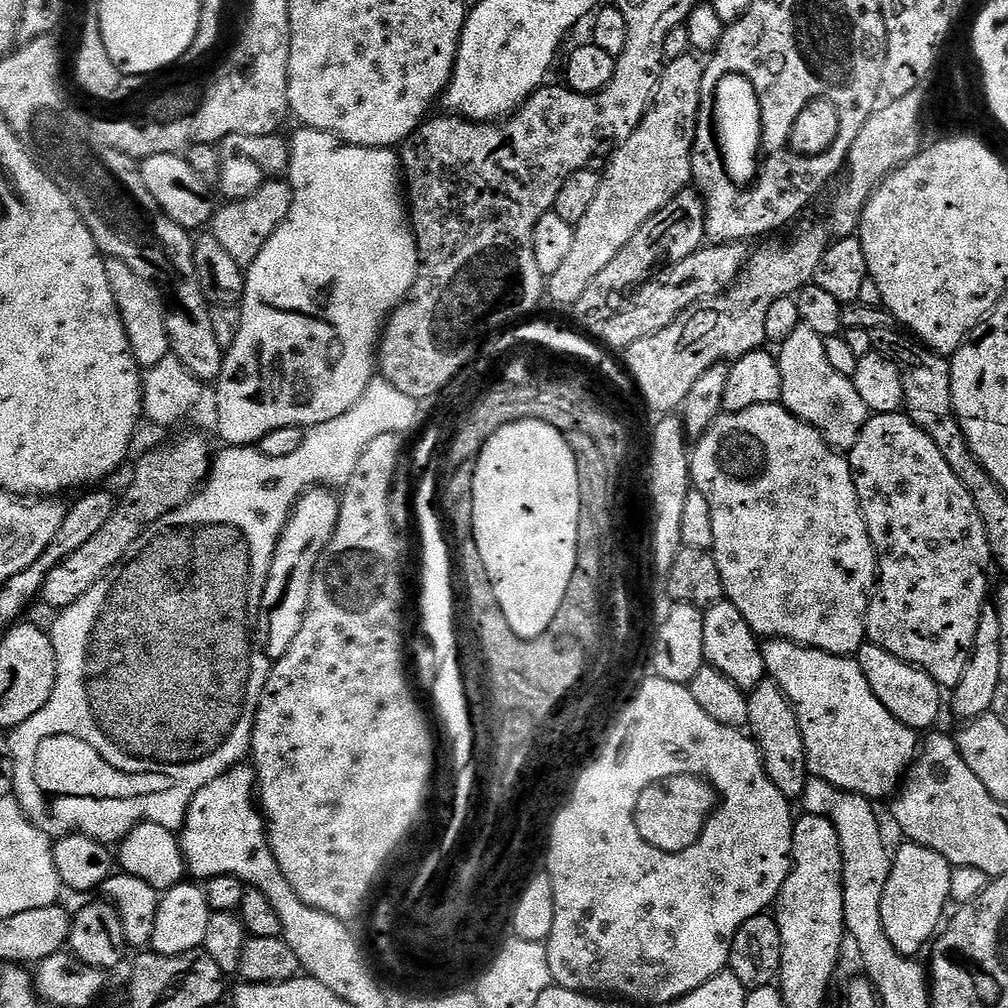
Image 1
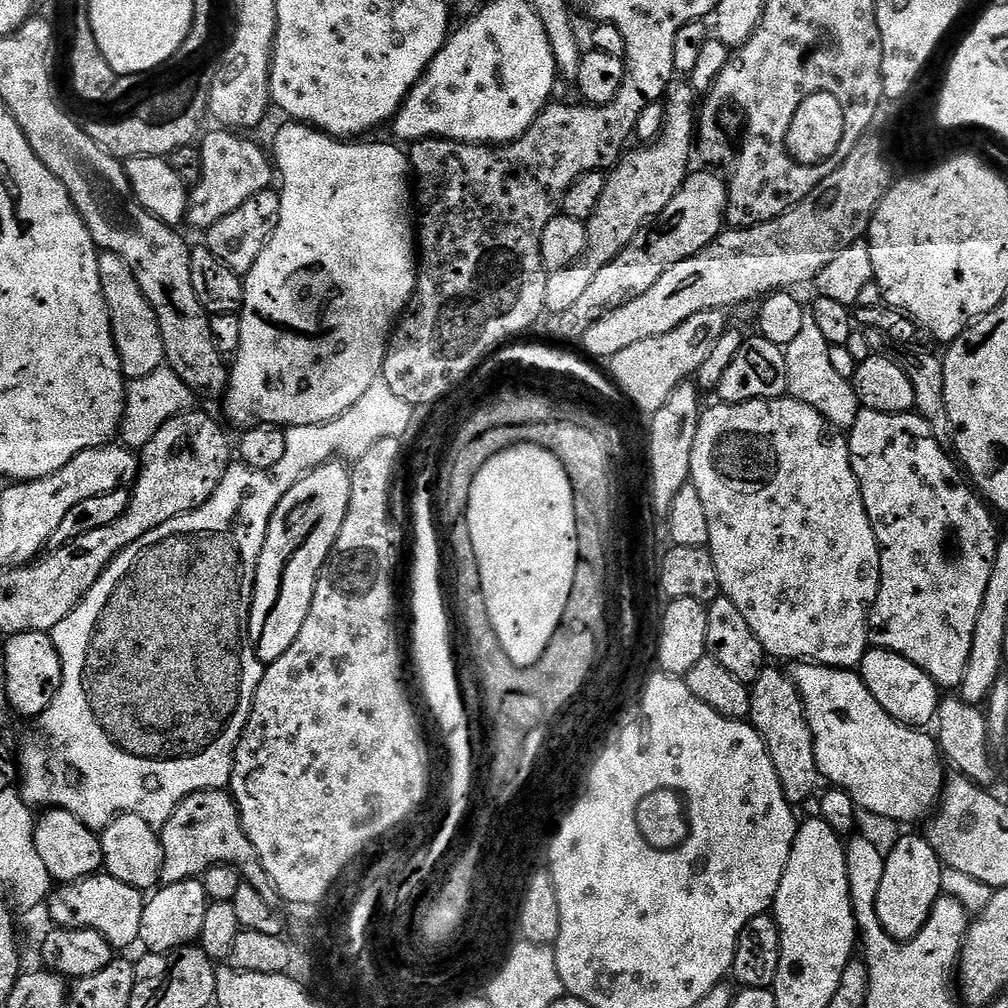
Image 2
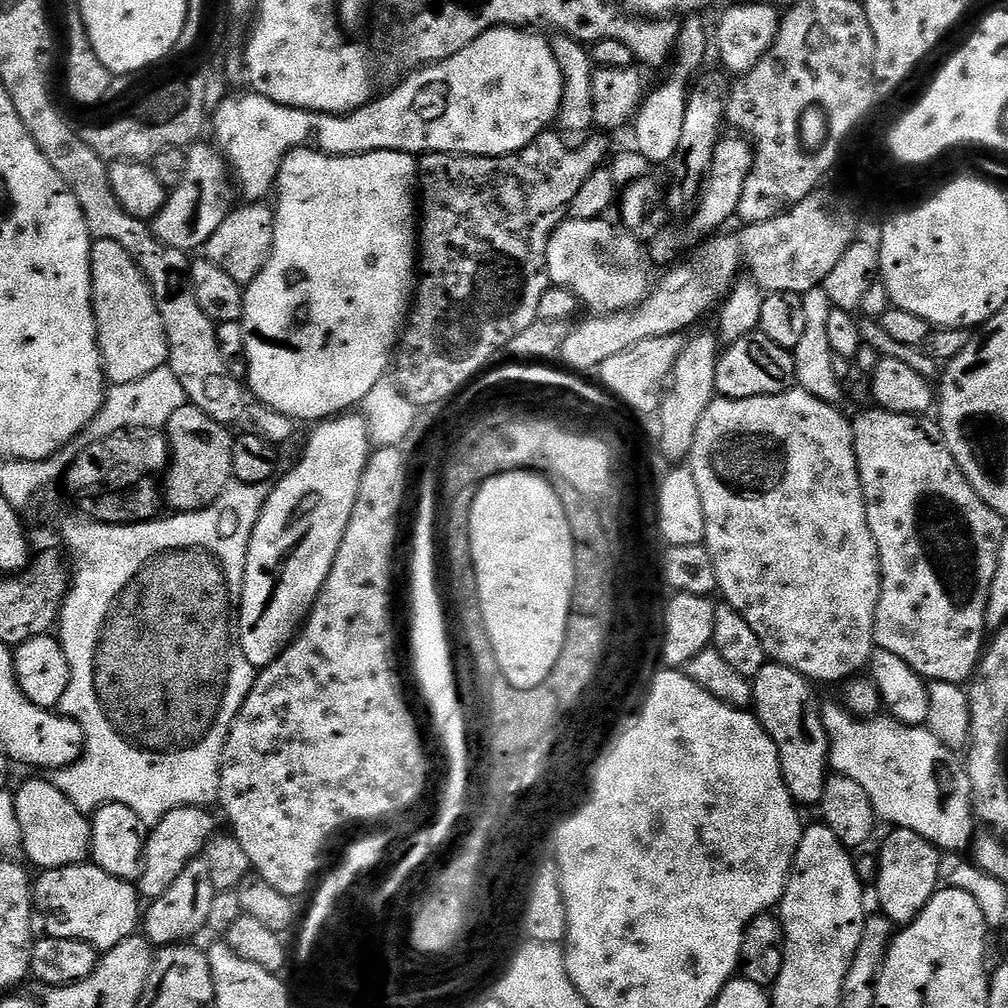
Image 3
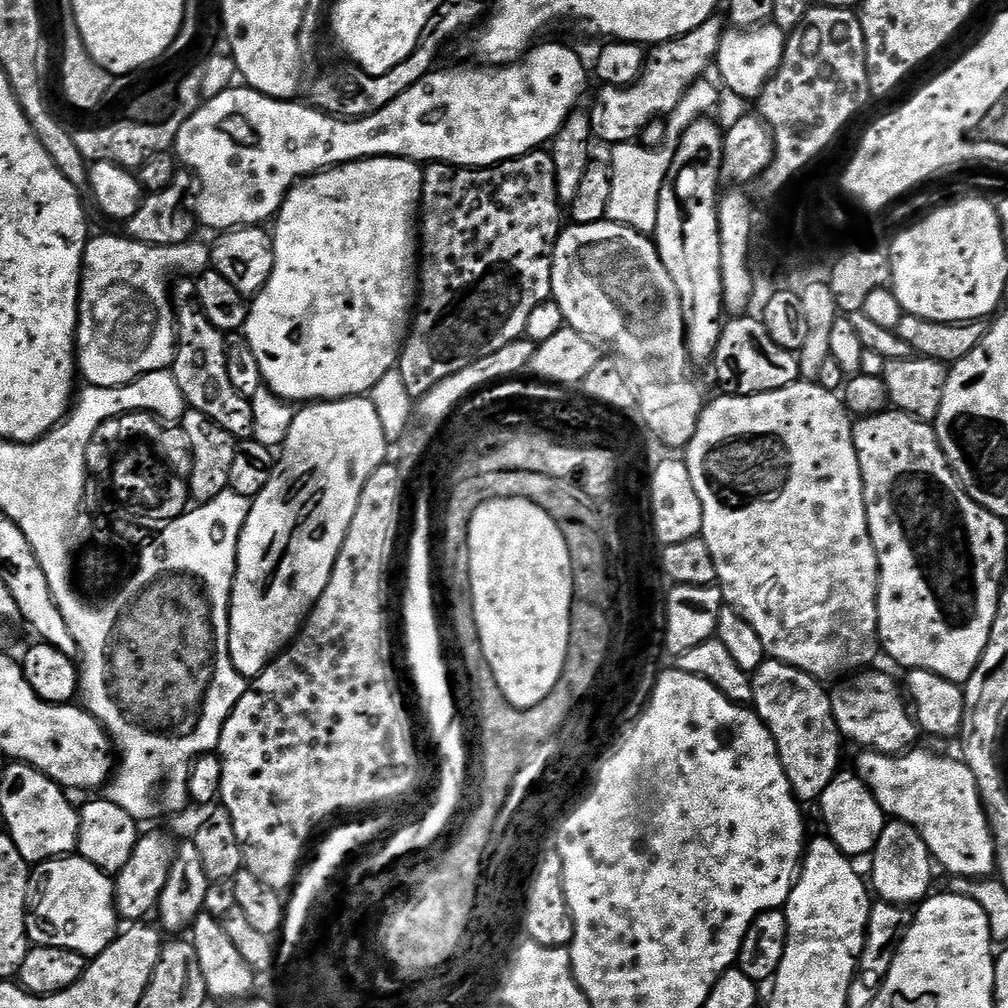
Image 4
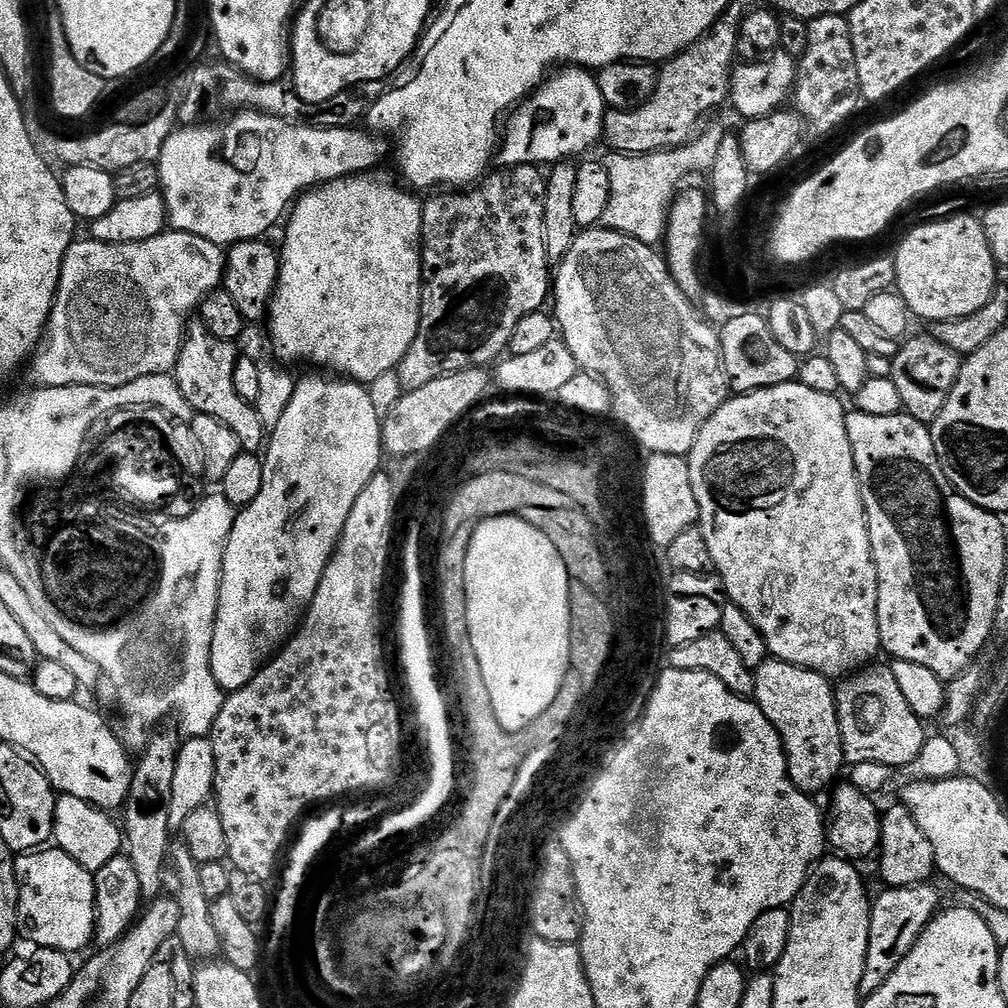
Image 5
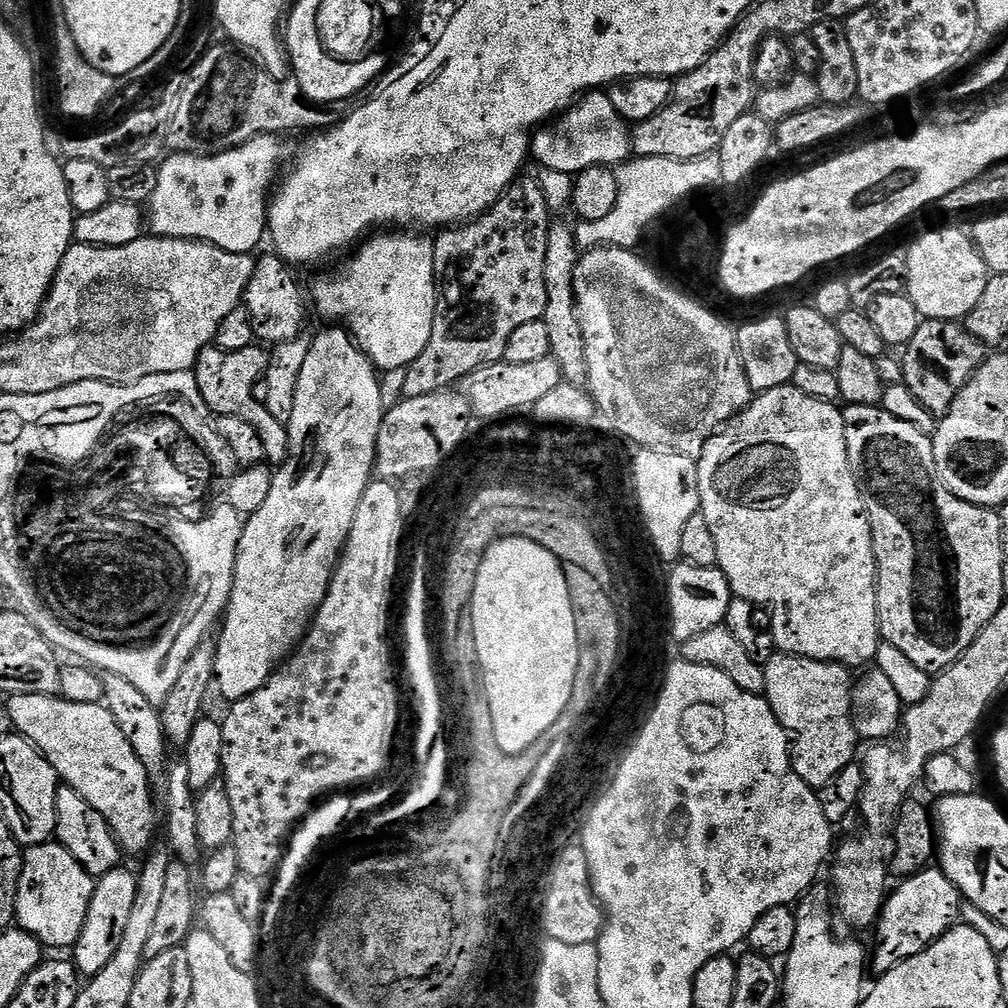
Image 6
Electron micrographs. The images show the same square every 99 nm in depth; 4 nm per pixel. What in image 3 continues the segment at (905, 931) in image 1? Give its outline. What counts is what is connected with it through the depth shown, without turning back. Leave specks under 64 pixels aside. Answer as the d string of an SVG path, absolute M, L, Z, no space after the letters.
M892 828L889 833L880 848L880 860L876 864L876 896L880 899L879 911L893 925L907 926L920 915L938 890L941 853L929 840L914 834L914 830Z

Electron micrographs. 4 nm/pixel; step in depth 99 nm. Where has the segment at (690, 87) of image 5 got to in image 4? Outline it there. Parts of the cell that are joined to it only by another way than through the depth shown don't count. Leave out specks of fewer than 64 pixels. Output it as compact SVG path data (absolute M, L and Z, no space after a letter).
M723 15L711 16L698 30L682 34L670 42L653 44L647 49L642 74L628 88L603 85L590 107L592 134L597 141L605 140L608 146L635 141L644 129L657 123L656 116L667 118L681 102L683 95L696 80L713 67L720 40L726 31Z

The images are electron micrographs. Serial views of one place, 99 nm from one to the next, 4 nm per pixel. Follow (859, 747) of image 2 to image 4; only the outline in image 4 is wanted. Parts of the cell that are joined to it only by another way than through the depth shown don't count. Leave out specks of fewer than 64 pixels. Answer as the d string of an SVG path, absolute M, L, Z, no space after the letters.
M864 750L856 760L854 772L873 792L884 813L916 829L932 852L932 859L948 872L963 878L988 878L996 872L996 844L988 825L988 814L980 801L974 774L966 767L963 759L951 760L948 756L935 756L932 752L909 750L901 755L884 755Z

